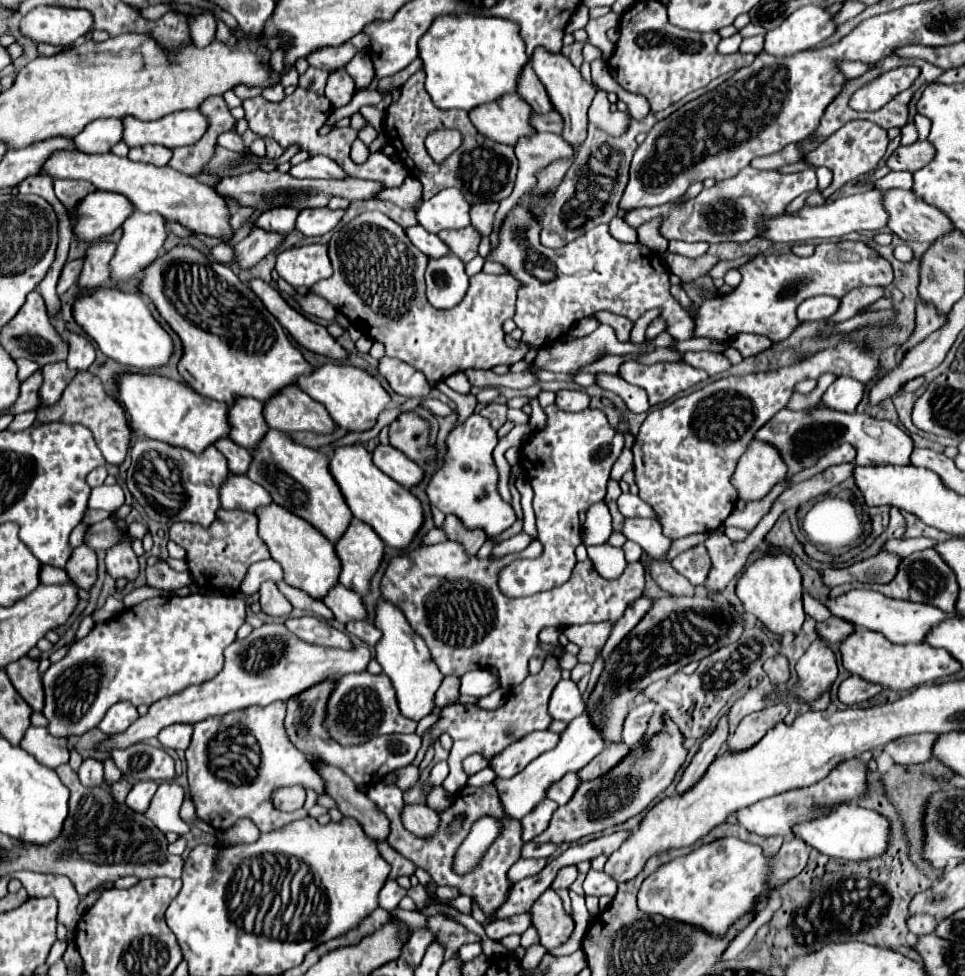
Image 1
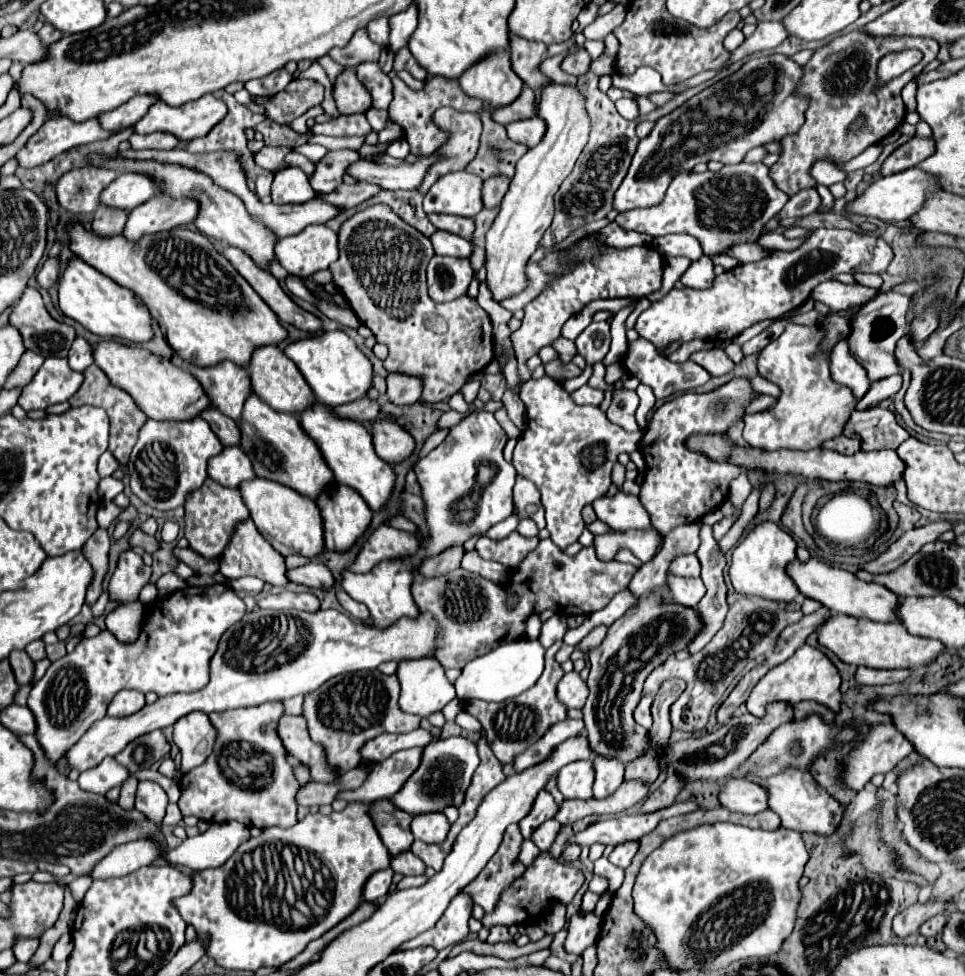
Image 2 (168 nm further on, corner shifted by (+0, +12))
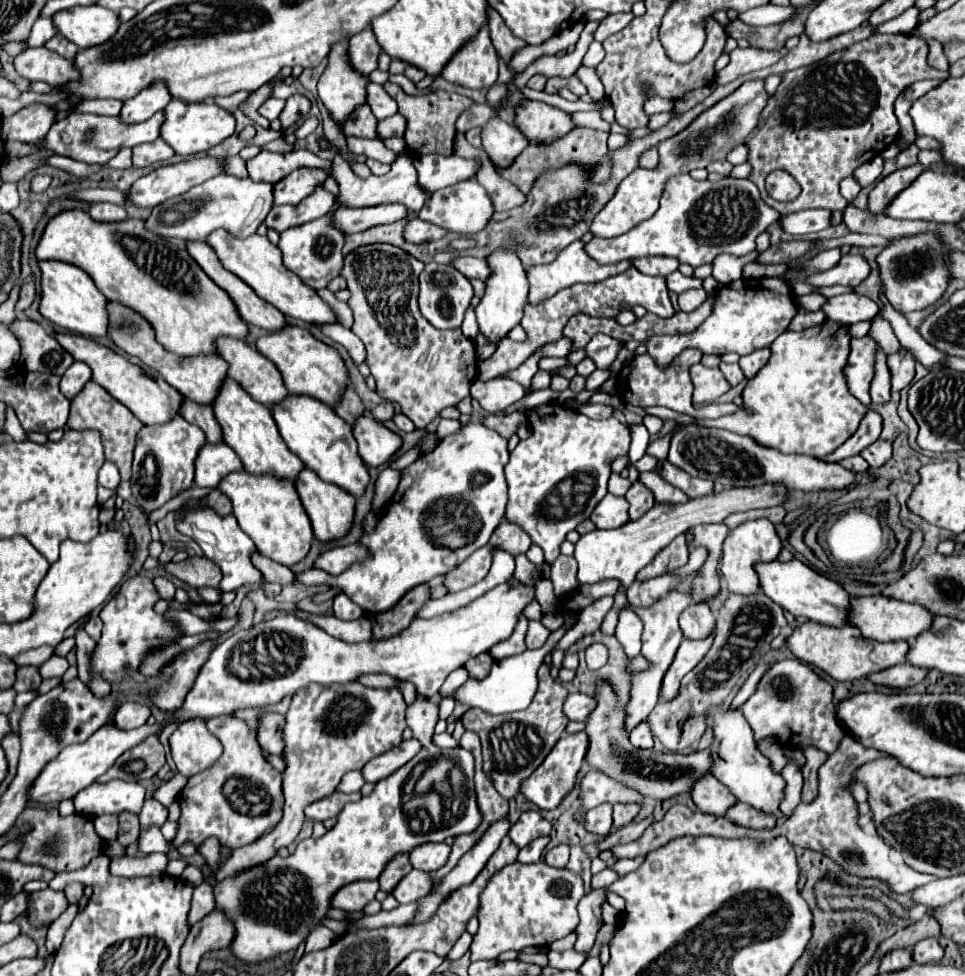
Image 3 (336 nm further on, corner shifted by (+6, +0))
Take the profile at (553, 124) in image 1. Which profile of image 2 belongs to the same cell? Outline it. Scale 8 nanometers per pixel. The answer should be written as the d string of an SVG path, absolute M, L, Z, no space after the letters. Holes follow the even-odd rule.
M526 86L522 90L522 94L518 96L518 100L514 100L512 104L508 106L502 106L502 108L496 108L490 112L492 118L500 124L510 124L510 122L516 122L516 120L526 120L526 118L534 118L538 116L538 110L536 110L536 96L534 92Z

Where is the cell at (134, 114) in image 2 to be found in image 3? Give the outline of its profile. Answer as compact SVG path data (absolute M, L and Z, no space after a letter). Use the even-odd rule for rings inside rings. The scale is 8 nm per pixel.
M158 80L156 84L150 84L148 88L144 88L144 92L138 92L132 100L124 102L120 118L128 124L148 120L158 110L164 110L170 100L172 100L172 96L168 92L168 86Z

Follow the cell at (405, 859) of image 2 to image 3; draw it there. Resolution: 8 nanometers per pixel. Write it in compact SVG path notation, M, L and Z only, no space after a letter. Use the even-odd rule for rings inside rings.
M412 870L410 874L406 874L400 884L394 888L392 896L400 902L400 904L410 904L416 902L424 896L428 896L434 890L434 880L420 870Z

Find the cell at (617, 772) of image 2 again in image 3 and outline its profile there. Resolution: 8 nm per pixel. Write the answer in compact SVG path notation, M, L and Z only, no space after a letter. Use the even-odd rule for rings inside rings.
M600 804L594 810L588 810L584 816L584 828L592 834L606 836L612 828L612 806L610 804Z

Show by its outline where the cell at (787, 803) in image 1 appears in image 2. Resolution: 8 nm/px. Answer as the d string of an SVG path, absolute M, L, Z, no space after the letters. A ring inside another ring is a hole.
M744 778L728 780L724 784L724 790L720 792L720 802L724 804L724 808L740 814L758 814L768 810L766 788Z

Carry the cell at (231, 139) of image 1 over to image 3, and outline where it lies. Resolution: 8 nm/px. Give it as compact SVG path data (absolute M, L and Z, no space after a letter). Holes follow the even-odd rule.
M260 150L260 154L246 160L246 164L248 164L248 174L254 182L276 184L300 166L324 166L326 170L330 170L332 162L318 158L316 154L312 154L308 150L292 150L292 152L284 152L284 154Z

